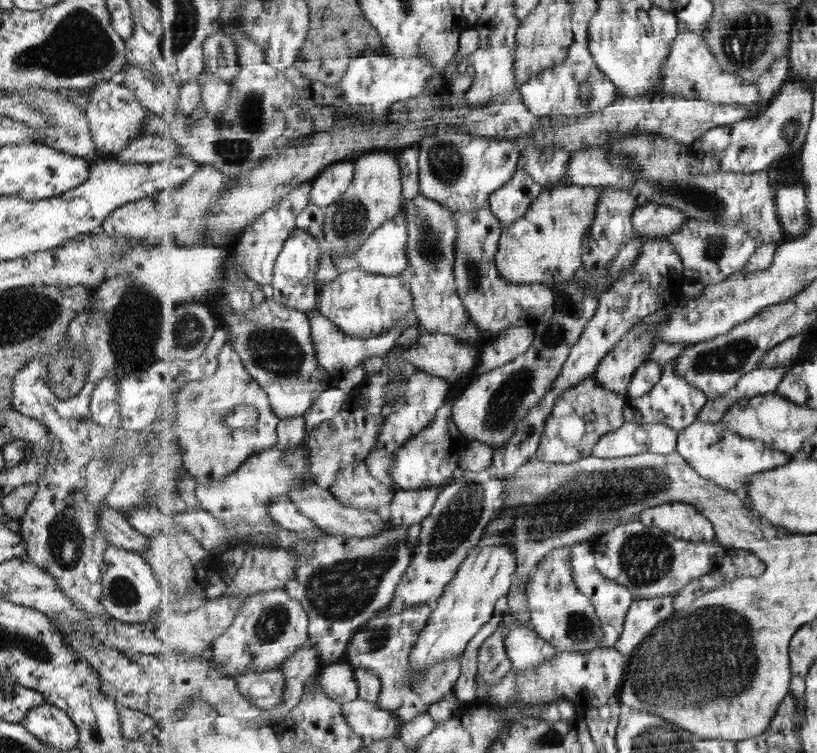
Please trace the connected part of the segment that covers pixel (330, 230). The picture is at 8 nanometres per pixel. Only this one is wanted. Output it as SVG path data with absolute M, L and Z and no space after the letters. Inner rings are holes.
M374 151L353 160L356 166L354 181L341 199L325 208L324 238L330 242L333 255L354 252L380 226L403 210L403 178L398 152Z

